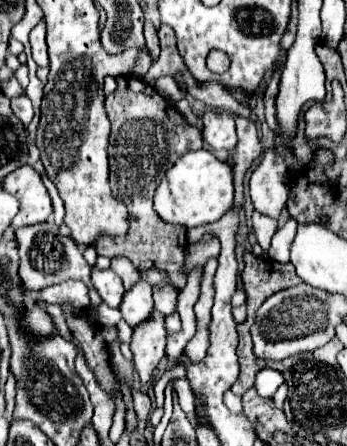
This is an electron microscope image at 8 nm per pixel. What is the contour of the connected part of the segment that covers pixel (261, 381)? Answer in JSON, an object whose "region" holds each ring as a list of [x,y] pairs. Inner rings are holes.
{"region":[[[264,367],[258,371],[256,375],[256,383],[254,389],[260,397],[272,397],[276,393],[276,389],[284,383],[284,377],[280,371],[272,369],[272,367]]]}

